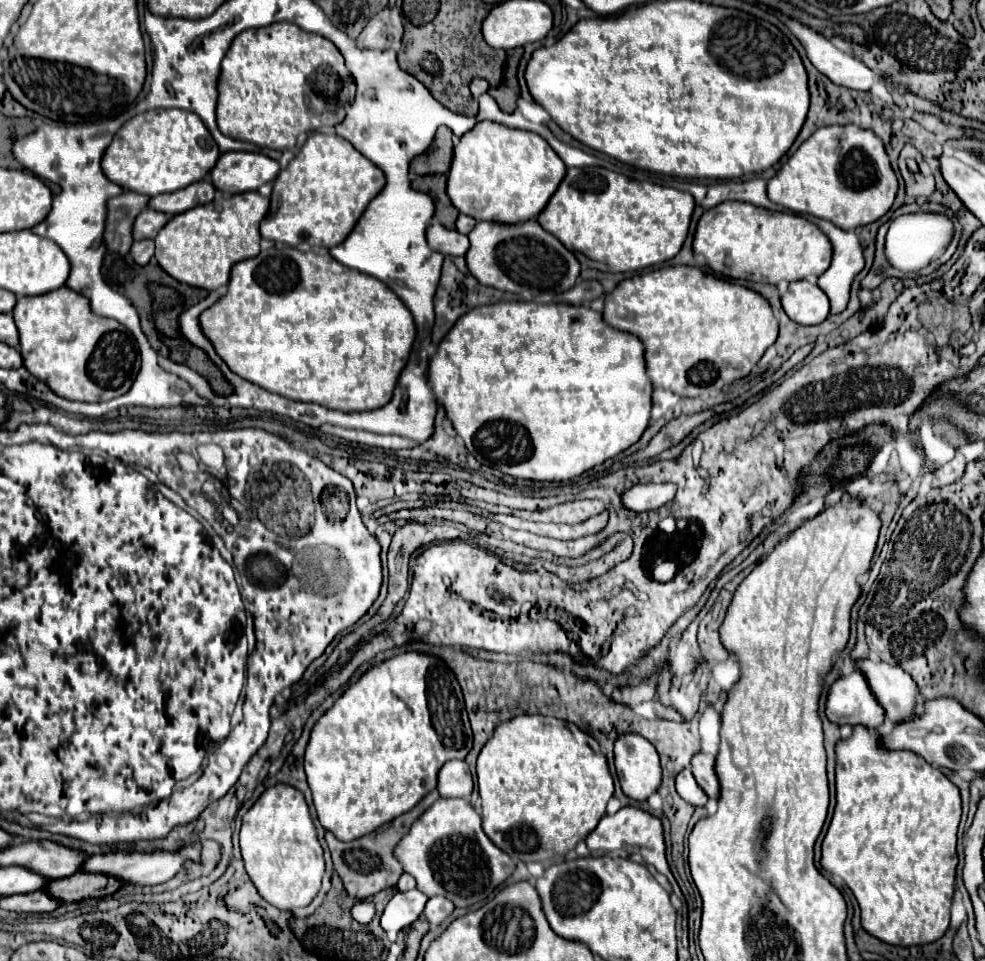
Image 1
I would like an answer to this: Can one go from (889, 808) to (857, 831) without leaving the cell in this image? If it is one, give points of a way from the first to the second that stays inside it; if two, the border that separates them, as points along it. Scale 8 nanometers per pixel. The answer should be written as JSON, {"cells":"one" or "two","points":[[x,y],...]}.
{"cells":"one","points":[[862,821]]}

